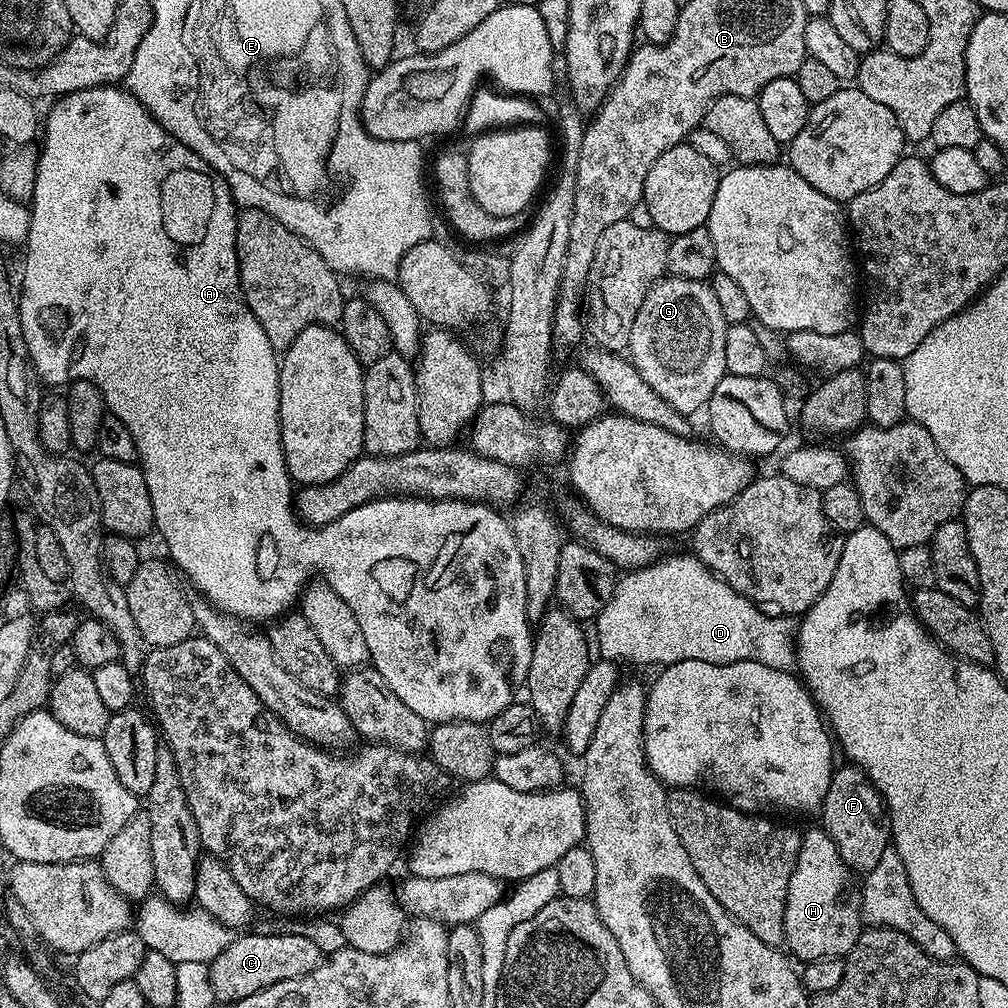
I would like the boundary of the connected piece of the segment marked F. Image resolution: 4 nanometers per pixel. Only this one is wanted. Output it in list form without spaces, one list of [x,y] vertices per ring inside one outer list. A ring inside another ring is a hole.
[[[837,767],[830,778],[822,809],[822,827],[834,846],[838,846],[838,854],[842,854],[846,866],[853,873],[866,874],[874,870],[878,858],[882,858],[882,850],[890,846],[890,824],[885,819],[886,809],[880,792],[859,768],[847,767]]]

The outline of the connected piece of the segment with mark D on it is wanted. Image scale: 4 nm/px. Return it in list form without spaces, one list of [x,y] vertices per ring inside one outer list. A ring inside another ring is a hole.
[[[687,554],[688,556],[668,556],[665,558],[657,558],[657,560],[646,565],[644,568],[633,568],[625,571],[623,575],[617,579],[614,594],[606,602],[606,606],[602,606],[602,610],[597,614],[594,621],[596,627],[596,640],[594,636],[594,644],[600,647],[600,656],[605,660],[613,662],[621,662],[620,660],[633,660],[636,664],[656,664],[655,666],[667,666],[677,664],[678,662],[686,662],[687,660],[697,660],[698,662],[714,662],[715,664],[729,664],[730,662],[762,662],[766,666],[770,666],[774,670],[782,670],[783,672],[792,672],[796,668],[796,630],[798,627],[795,619],[786,616],[768,616],[765,612],[760,611],[755,604],[751,604],[746,597],[738,594],[732,587],[724,581],[721,576],[711,572],[706,565],[701,562],[696,555]]]

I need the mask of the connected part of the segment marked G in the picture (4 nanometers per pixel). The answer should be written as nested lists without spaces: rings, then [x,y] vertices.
[[[669,275],[659,280],[646,294],[626,352],[632,365],[674,410],[693,414],[705,407],[714,394],[714,386],[728,375],[726,370],[726,318],[714,298],[711,283]]]

